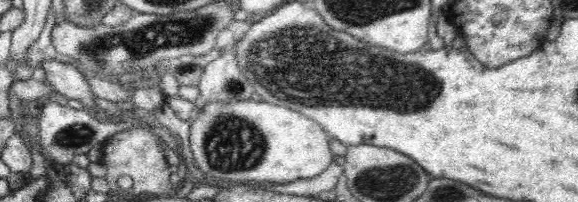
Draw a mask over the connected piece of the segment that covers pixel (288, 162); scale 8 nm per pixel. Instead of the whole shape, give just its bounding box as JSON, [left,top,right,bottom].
[185,101,334,185]

